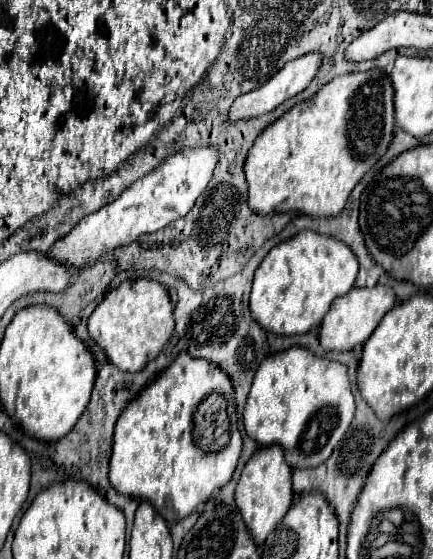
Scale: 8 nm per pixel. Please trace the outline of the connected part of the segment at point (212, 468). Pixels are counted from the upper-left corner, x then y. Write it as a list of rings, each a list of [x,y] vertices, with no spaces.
[[[179,353],[177,359],[163,371],[157,375],[157,379],[153,379],[151,385],[147,385],[137,397],[135,401],[131,401],[119,415],[117,423],[115,423],[115,435],[113,435],[113,455],[111,455],[111,465],[109,465],[109,481],[113,485],[115,491],[123,493],[123,495],[131,495],[131,497],[141,497],[145,501],[149,501],[169,523],[175,519],[183,519],[187,515],[191,515],[199,503],[205,503],[213,491],[221,489],[233,475],[239,453],[241,453],[241,433],[237,427],[237,411],[235,411],[235,391],[233,385],[229,381],[229,377],[213,363],[209,363],[207,359],[201,357],[191,357],[189,353]]]

